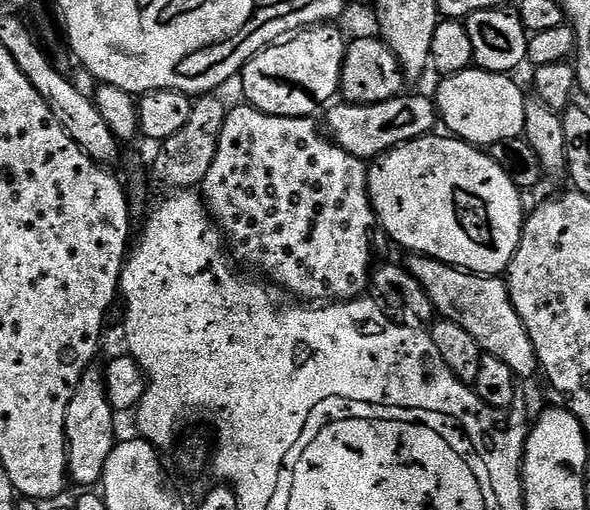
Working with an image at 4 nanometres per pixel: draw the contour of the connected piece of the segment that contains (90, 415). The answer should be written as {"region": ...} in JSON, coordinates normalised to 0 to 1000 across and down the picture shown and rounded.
{"region":[[[156,720],[137,735],[137,751],[117,790],[117,806],[110,814],[110,853],[114,855],[114,925],[119,941],[134,955],[161,955],[173,945],[178,908],[198,871],[195,857],[195,824],[198,812],[188,800],[178,751],[175,724]]]}

